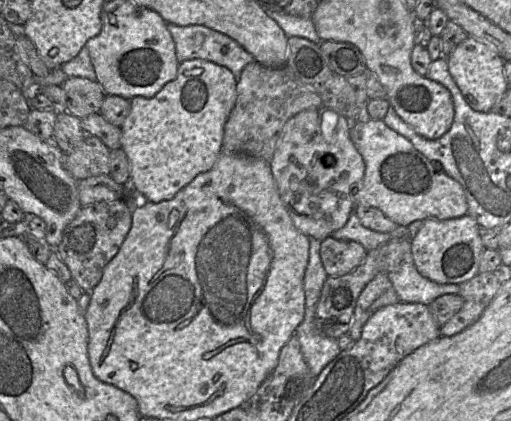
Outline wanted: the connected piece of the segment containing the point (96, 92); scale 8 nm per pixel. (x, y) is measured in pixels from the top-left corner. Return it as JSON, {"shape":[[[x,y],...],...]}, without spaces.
{"shape":[[[71,77],[66,79],[62,88],[66,93],[66,112],[79,119],[100,113],[106,94],[97,81]]]}

